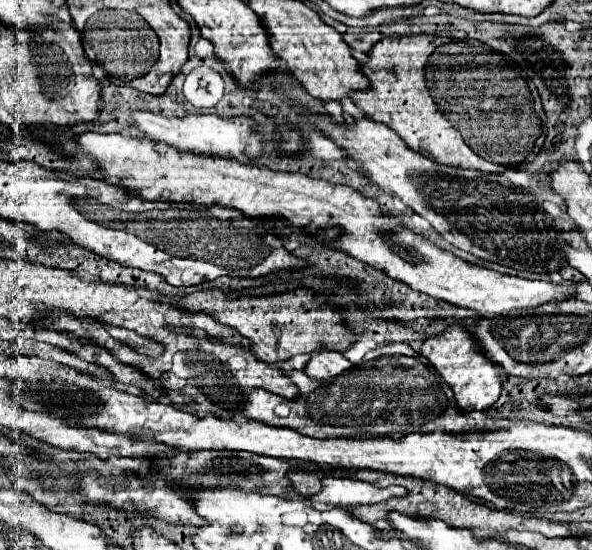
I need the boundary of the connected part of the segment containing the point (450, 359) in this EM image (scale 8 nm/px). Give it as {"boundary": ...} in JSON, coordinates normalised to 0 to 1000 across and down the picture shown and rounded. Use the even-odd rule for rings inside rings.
{"boundary":[[[760,593],[750,607],[730,611],[716,618],[709,633],[713,647],[723,651],[723,658],[740,673],[740,680],[750,687],[750,695],[764,705],[770,738],[784,749],[791,745],[824,745],[848,713],[848,695],[841,684],[841,669],[807,636],[801,633],[797,611],[777,593]]]}

